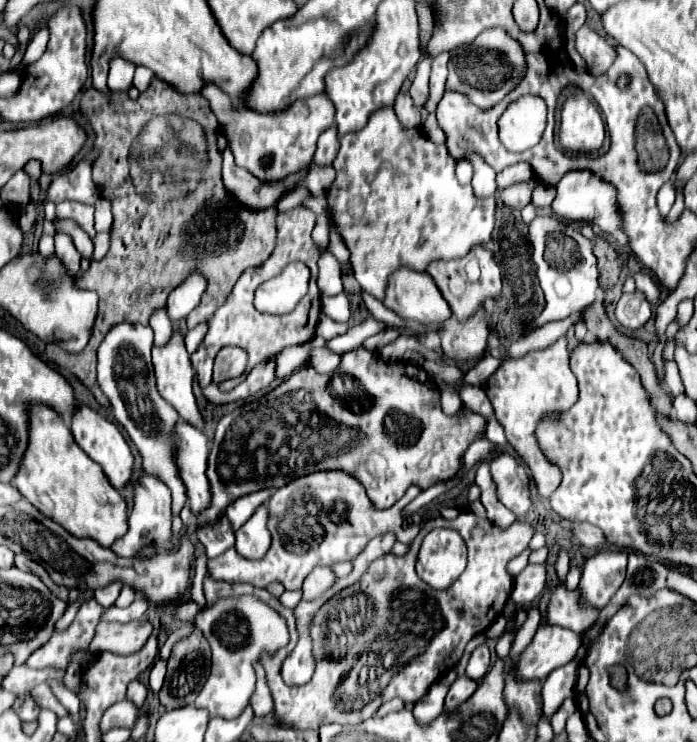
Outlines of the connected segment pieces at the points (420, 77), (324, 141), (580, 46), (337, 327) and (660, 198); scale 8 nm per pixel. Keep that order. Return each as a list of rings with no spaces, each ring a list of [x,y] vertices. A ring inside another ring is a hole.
[[[423,55],[423,59],[419,61],[417,67],[417,75],[409,87],[409,93],[413,97],[415,105],[423,105],[427,101],[427,91],[429,91],[429,67],[431,67],[431,59]]]
[[[329,127],[327,131],[321,133],[319,141],[317,141],[317,151],[315,151],[315,165],[319,167],[325,167],[325,165],[331,165],[335,155],[339,151],[339,139],[337,139],[337,129],[335,127]]]
[[[581,27],[575,35],[575,49],[591,67],[591,75],[605,73],[617,59],[617,49],[611,41],[589,27]]]
[[[321,313],[319,317],[319,325],[317,325],[317,335],[323,339],[333,339],[335,335],[341,335],[343,331],[347,331],[345,323],[335,323],[333,319],[329,319],[327,315]]]
[[[667,181],[667,183],[659,189],[659,195],[657,195],[657,203],[659,203],[659,211],[661,211],[661,215],[667,215],[667,213],[669,213],[673,201],[675,201],[673,181]]]

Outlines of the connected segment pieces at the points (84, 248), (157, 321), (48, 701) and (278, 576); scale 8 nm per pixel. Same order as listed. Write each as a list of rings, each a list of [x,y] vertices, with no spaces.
[[[55,219],[53,225],[55,225],[55,231],[57,233],[63,233],[65,231],[67,235],[73,237],[76,249],[83,257],[91,257],[93,253],[93,242],[89,235],[79,226],[77,221],[73,221],[73,219]]]
[[[161,307],[161,309],[155,309],[151,313],[151,319],[149,319],[149,325],[151,329],[155,331],[155,345],[165,345],[167,339],[171,337],[171,321],[167,317],[167,309]]]
[[[47,683],[37,685],[37,687],[31,691],[31,695],[33,695],[33,699],[37,701],[39,707],[47,707],[47,709],[51,709],[57,717],[69,717],[67,709],[63,709],[63,705],[53,697],[51,689],[47,687]]]
[[[317,471],[297,477],[279,487],[269,499],[267,529],[271,531],[273,541],[267,555],[259,561],[249,561],[235,549],[229,549],[219,557],[209,559],[209,573],[213,579],[227,583],[251,583],[255,587],[267,587],[271,581],[279,581],[287,591],[301,589],[305,577],[315,567],[353,561],[375,535],[391,529],[389,521],[399,521],[403,507],[420,493],[421,489],[412,485],[391,509],[377,509],[365,495],[365,489],[347,473]]]

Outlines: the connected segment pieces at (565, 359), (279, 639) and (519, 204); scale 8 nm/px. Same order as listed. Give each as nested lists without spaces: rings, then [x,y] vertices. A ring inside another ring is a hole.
[[[561,337],[557,343],[553,343],[547,349],[529,351],[525,357],[521,357],[517,361],[503,363],[487,379],[485,393],[495,409],[497,423],[505,429],[509,445],[529,467],[538,494],[544,498],[550,497],[561,481],[561,473],[557,467],[553,467],[543,457],[533,431],[535,431],[541,415],[553,413],[553,411],[559,411],[559,413],[567,411],[577,401],[577,379],[575,379],[573,371],[569,369],[569,351],[567,351],[565,337]]]
[[[255,595],[225,597],[203,609],[195,617],[195,625],[211,647],[211,675],[197,695],[195,707],[207,709],[211,717],[235,719],[249,703],[255,691],[255,665],[263,663],[265,657],[275,655],[287,647],[289,631],[285,619]]]
[[[531,179],[531,183],[515,183],[515,185],[501,191],[501,199],[509,207],[523,209],[525,205],[531,203],[531,195],[533,195],[535,187],[537,187],[535,179]]]

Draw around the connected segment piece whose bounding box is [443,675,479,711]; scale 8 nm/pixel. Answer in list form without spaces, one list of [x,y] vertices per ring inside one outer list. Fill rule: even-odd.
[[[457,677],[457,681],[451,685],[449,693],[447,693],[447,699],[445,699],[445,709],[443,711],[453,711],[459,703],[465,703],[465,699],[471,697],[471,693],[475,693],[475,687],[479,683],[469,679],[469,677]]]

